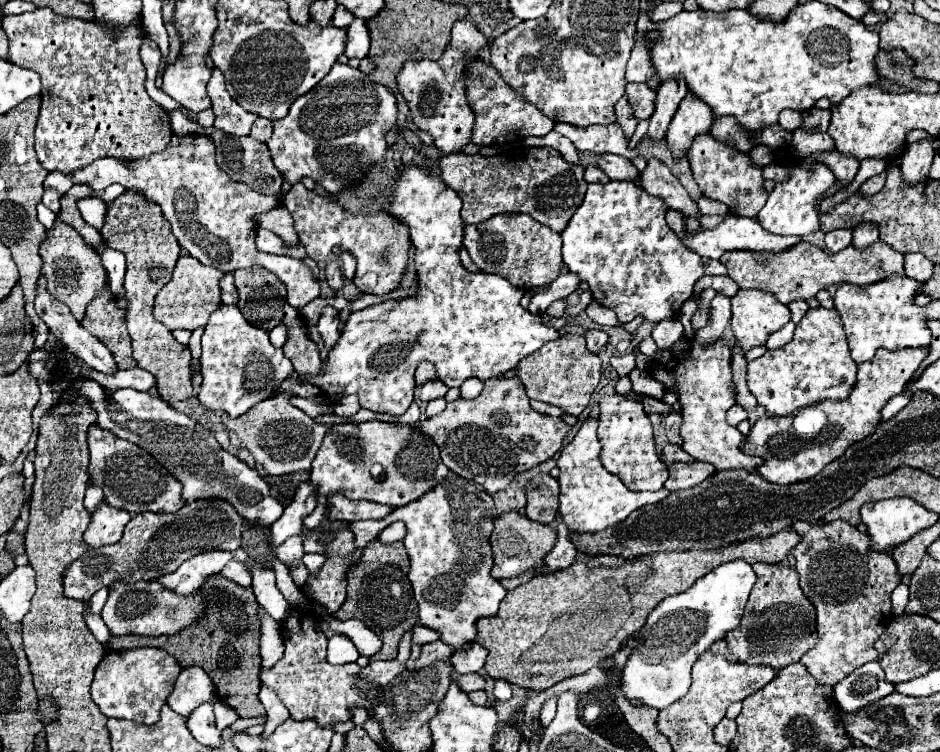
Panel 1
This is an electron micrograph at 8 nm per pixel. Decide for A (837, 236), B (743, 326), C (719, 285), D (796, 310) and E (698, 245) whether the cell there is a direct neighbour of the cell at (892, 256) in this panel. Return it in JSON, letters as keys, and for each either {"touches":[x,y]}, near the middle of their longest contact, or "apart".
{"A":{"touches":[842,249]},"B":{"touches":[766,291]},"C":{"touches":[734,281]},"D":{"touches":[796,299]},"E":{"touches":[760,251]}}

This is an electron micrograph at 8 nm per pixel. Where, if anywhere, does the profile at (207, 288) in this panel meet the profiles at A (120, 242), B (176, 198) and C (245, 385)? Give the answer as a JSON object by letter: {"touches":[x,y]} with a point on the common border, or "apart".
{"A":{"touches":[157,294]},"B":{"touches":[210,265]},"C":{"touches":[211,314]}}

